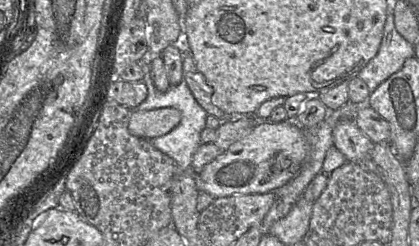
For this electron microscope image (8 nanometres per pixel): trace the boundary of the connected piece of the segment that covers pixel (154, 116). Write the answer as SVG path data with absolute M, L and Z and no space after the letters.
M160 108L150 111L132 111L129 132L148 140L163 136L181 122L181 112L176 108Z

